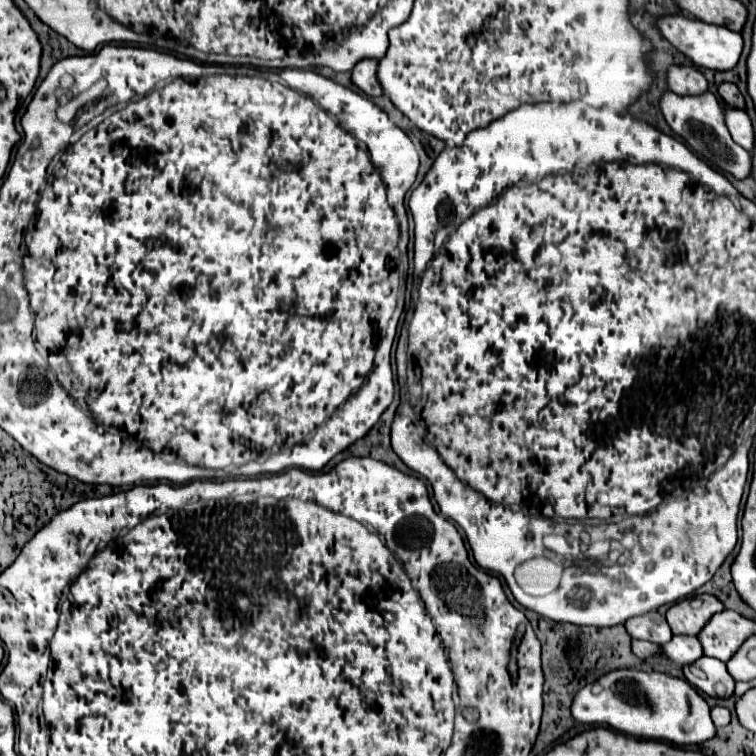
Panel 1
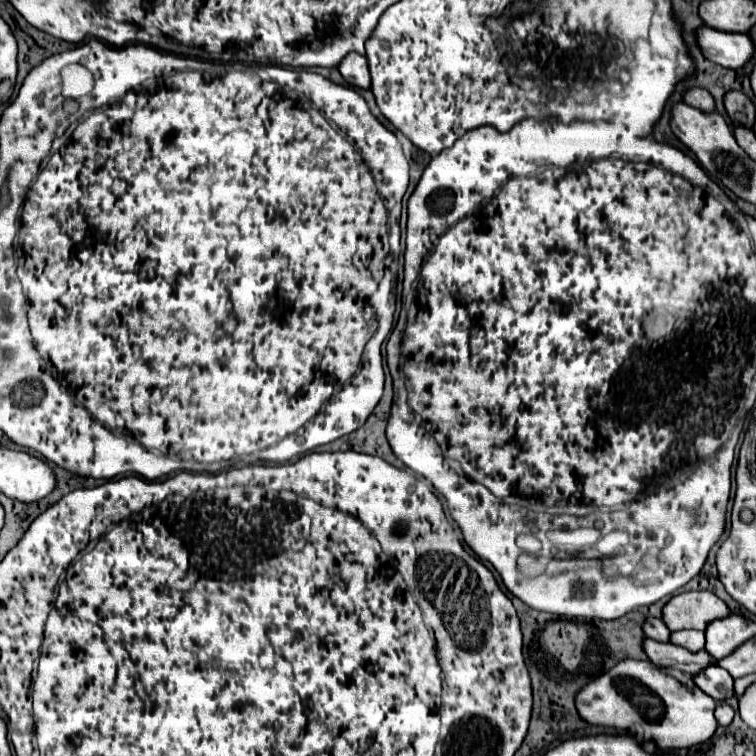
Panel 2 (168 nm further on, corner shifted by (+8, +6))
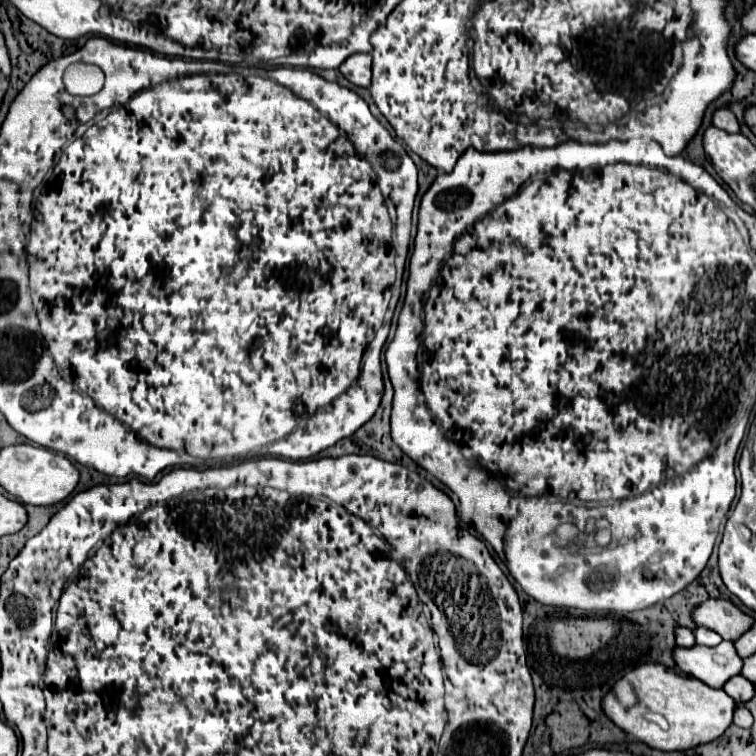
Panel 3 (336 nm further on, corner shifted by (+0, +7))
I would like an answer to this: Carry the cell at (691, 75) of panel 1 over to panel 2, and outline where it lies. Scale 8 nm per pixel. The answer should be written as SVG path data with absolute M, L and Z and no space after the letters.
M692 88L684 94L684 102L692 108L698 108L698 110L704 110L704 112L714 112L716 106L714 106L714 98L710 96L708 90L702 90L702 88Z

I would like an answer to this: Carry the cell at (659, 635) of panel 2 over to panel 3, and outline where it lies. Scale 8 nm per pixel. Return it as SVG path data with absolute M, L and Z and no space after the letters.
M676 627L674 637L676 637L676 645L682 645L682 647L692 647L694 645L694 635L688 627Z

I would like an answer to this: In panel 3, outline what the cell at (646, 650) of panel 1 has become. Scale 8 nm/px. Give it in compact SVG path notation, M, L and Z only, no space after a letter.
M722 641L716 647L674 647L674 661L680 671L710 687L722 687L726 679L738 675L742 669L742 659L730 641Z

